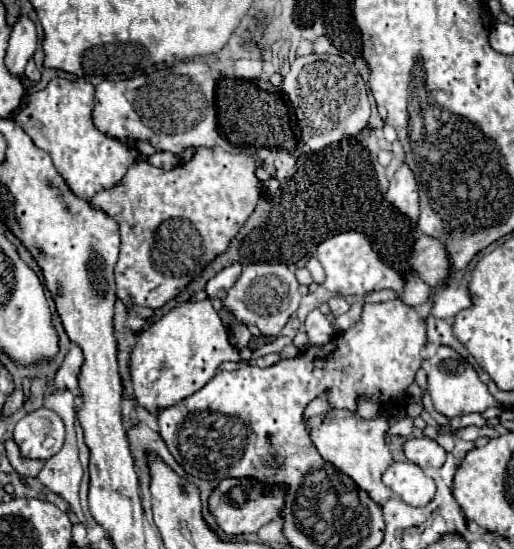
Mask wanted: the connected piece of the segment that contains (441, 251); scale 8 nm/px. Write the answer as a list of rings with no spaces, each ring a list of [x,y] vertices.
[[[427,235],[417,237],[409,263],[431,287],[443,283],[451,273],[451,257],[445,243]]]

